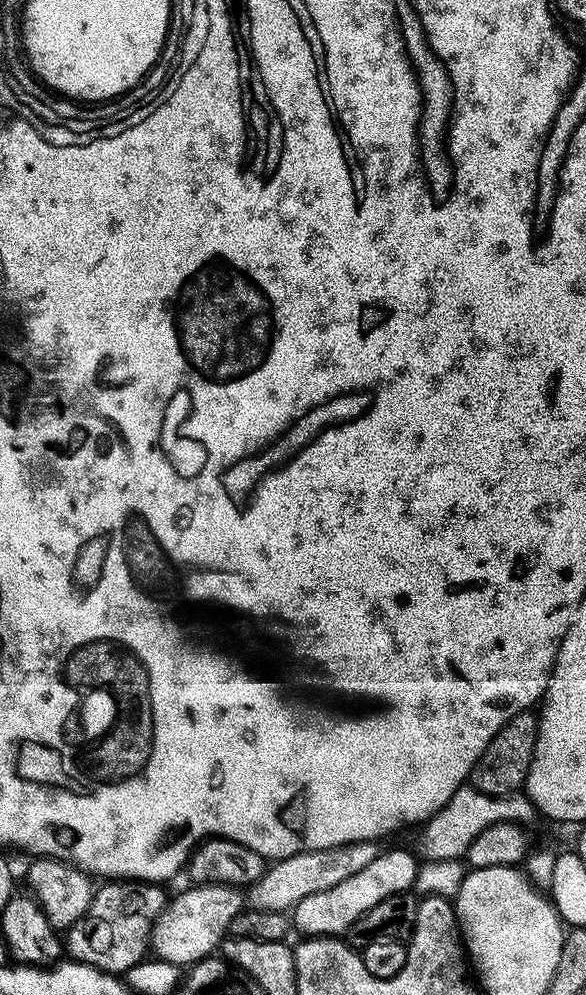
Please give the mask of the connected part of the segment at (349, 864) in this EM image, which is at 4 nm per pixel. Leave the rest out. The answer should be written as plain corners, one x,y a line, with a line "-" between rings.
372,840
364,843
344,844
342,847
325,848
322,851
300,852
286,859
275,861
265,873
251,885
248,892
249,905
263,912
281,912
291,909
304,895
318,890
328,890
345,878
358,874
379,856
379,845

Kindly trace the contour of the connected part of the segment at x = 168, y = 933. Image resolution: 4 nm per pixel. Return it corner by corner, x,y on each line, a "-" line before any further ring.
224,884
193,885
174,897
155,921
150,936
151,949
161,960
181,968
189,967
213,955
227,937
233,918
245,907
245,897
237,887

